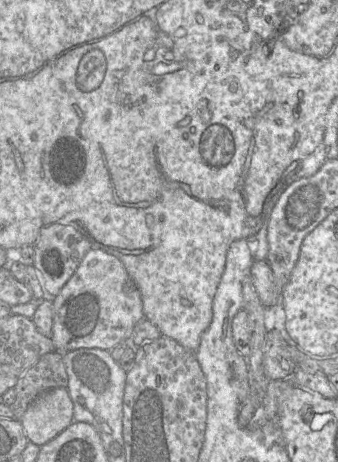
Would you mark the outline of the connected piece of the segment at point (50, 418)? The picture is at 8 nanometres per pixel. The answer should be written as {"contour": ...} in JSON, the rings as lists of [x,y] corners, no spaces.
{"contour":[[[55,388],[41,394],[19,421],[30,443],[45,445],[74,422],[68,390]]]}

